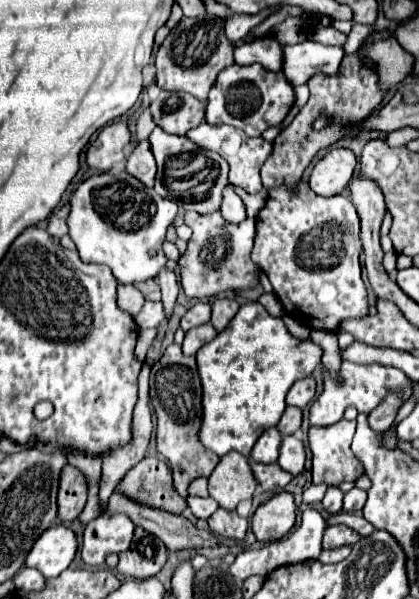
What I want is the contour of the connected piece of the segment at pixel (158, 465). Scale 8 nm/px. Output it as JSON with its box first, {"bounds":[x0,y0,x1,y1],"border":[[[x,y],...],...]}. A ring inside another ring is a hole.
{"bounds":[115,456,187,514],"border":[[[147,456],[133,466],[119,482],[115,492],[171,514],[181,514],[187,508],[187,502],[173,488],[169,464],[153,456]]]}

